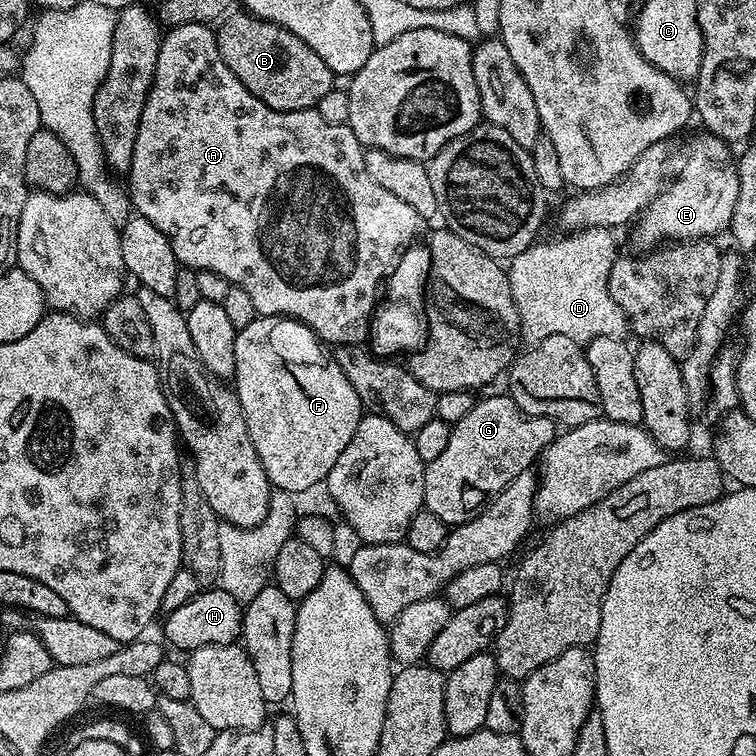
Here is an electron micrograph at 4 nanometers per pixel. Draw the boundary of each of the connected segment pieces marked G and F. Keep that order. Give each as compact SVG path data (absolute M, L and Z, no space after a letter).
M511 396L477 399L474 410L451 425L444 449L424 466L424 508L438 514L450 526L474 518L493 494L500 492L518 474L528 472L543 451L556 439L558 425L545 416L531 416Z
M260 316L250 326L239 329L234 342L234 358L236 359L236 375L234 377L234 391L240 399L240 405L246 418L246 426L250 430L250 442L254 442L254 450L266 470L268 480L273 489L300 494L307 488L312 488L316 483L327 481L334 462L338 462L338 454L346 450L350 438L354 438L354 430L358 430L358 422L362 415L362 405L358 394L354 394L354 386L350 386L350 378L342 374L342 366L338 366L335 355L322 343L319 336L300 320L293 320L287 316Z

